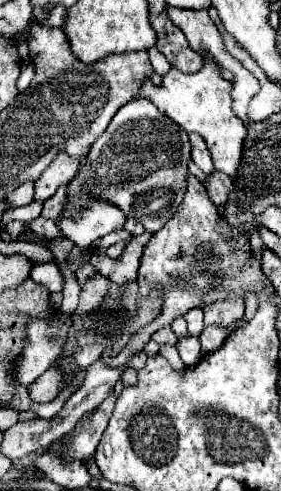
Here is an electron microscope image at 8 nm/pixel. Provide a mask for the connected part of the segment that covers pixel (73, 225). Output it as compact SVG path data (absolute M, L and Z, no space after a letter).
M94 201L80 219L62 219L58 227L68 239L86 249L94 239L122 229L125 221L124 213L116 206L106 201Z

